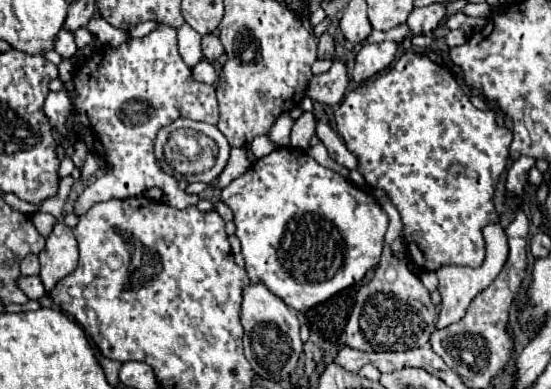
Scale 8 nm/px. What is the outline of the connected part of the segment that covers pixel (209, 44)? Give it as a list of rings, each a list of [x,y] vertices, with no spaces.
[[[210,33],[210,35],[204,35],[204,37],[202,37],[202,51],[204,51],[206,61],[214,63],[214,61],[224,53],[224,47],[222,47],[220,39]]]

